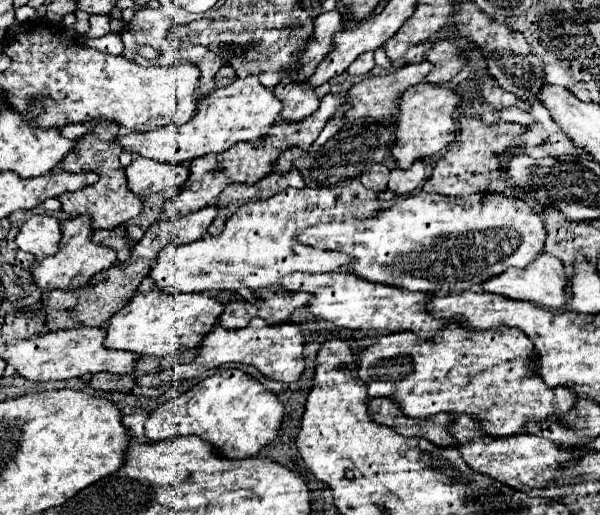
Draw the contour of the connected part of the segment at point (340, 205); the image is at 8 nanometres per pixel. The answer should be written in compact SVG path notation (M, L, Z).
M352 182L348 186L328 186L328 188L286 188L272 198L256 200L240 206L224 226L220 236L204 236L192 244L166 246L150 276L156 280L158 288L172 288L174 292L222 292L230 290L240 294L244 300L252 300L256 306L262 298L256 296L258 290L276 288L282 276L290 272L328 272L344 270L350 256L336 254L330 250L316 250L302 244L296 236L318 222L346 220L346 218L370 218L378 216L382 210L382 200L378 192L368 190L362 182Z

